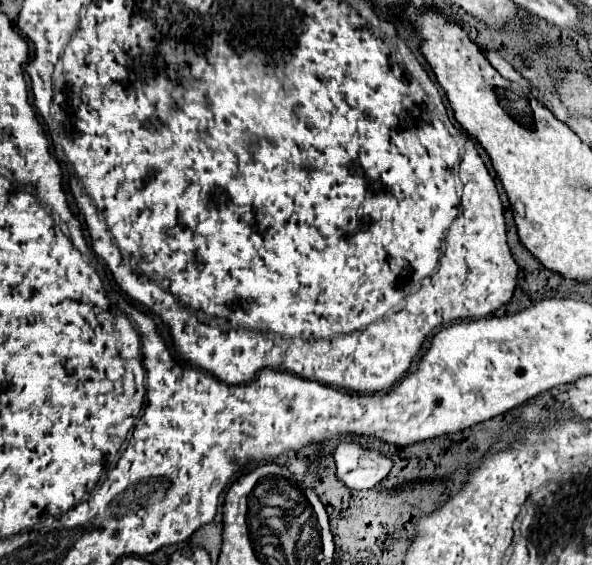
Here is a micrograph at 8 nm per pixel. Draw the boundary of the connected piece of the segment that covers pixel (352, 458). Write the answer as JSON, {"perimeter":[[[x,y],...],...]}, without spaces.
{"perimeter":[[[340,442],[334,450],[334,460],[336,478],[350,490],[374,488],[392,468],[392,460],[388,456],[380,456],[376,450],[368,450],[352,442]]]}

